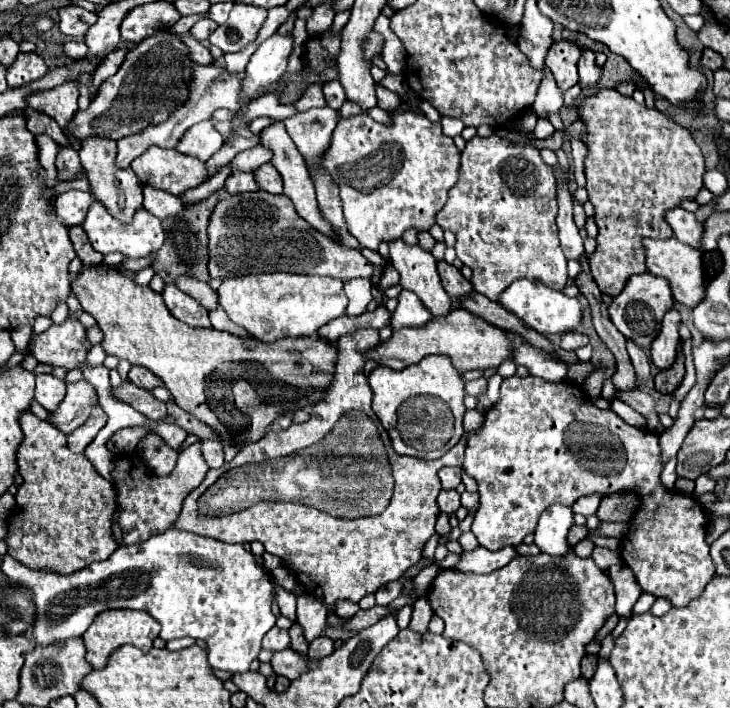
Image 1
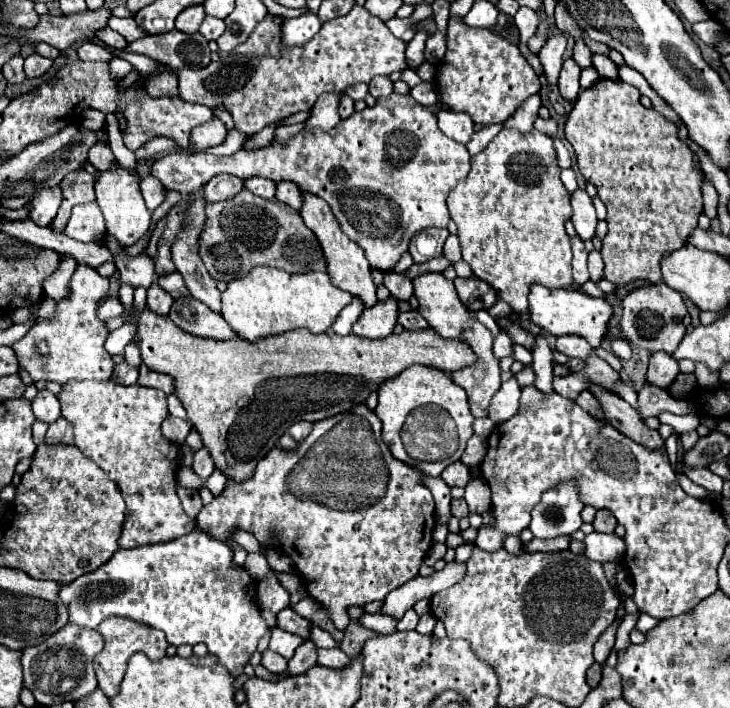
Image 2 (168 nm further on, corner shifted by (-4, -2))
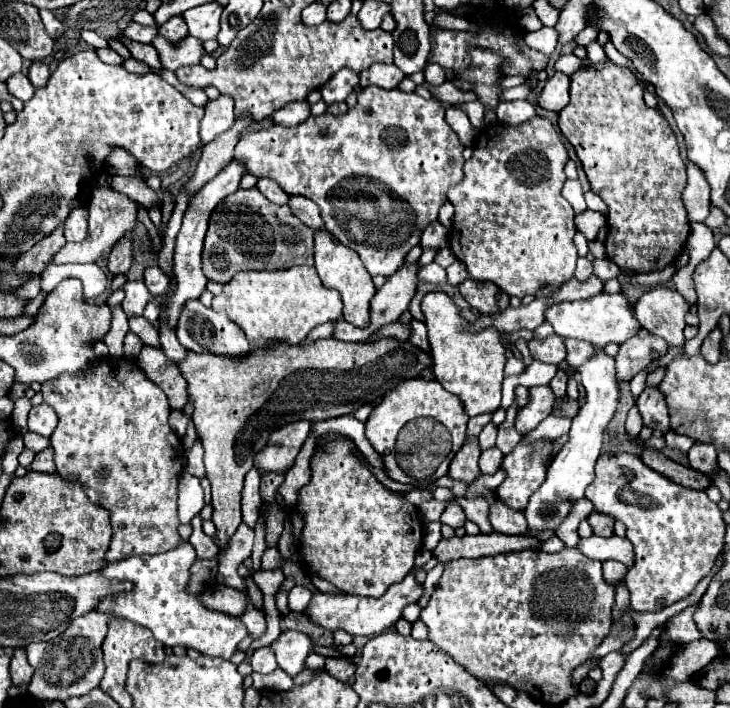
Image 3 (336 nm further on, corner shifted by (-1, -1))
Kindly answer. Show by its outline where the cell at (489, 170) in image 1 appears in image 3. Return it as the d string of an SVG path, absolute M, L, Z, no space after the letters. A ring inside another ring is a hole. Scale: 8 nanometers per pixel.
M531 117L521 125L495 123L481 131L473 157L465 161L463 181L447 191L447 199L455 207L453 227L449 231L449 245L455 257L465 263L467 273L475 281L491 281L499 285L507 295L535 295L543 283L559 287L573 277L577 249L573 235L577 227L573 223L573 209L561 195L565 177L565 165L569 161L567 149L561 143L553 123L547 117Z

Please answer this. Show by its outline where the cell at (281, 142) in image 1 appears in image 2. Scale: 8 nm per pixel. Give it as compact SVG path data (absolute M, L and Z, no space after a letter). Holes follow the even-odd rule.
M302 192L302 218L304 224L316 234L326 262L328 262L328 276L332 278L334 284L338 284L338 288L350 292L352 296L358 296L364 300L366 306L374 306L376 300L376 286L372 282L372 274L370 274L370 264L366 264L366 256L362 252L362 248L358 244L354 244L340 228L340 224L334 220L334 214L330 212L330 206L320 198L320 196L310 196L310 192Z

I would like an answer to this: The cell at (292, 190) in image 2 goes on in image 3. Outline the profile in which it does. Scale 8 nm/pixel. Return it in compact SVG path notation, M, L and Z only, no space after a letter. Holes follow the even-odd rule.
M291 195L289 207L307 227L311 227L315 231L323 231L325 229L323 227L323 219L319 215L319 207L315 207L315 203L311 203L309 199L299 197L299 195Z

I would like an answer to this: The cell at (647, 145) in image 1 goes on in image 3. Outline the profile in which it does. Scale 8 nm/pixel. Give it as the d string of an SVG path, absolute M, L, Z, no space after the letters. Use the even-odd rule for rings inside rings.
M609 59L575 71L569 93L571 103L559 113L559 129L575 147L593 193L609 207L607 259L637 273L661 271L685 249L689 235L681 201L687 173L667 119L645 105L633 71Z

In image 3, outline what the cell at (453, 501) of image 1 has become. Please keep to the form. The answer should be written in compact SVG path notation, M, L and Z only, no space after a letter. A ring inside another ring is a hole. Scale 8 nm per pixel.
M449 501L449 503L447 503L447 509L445 509L443 515L441 515L441 523L457 529L457 527L463 527L463 523L465 523L466 520L463 509L461 509L455 501Z

